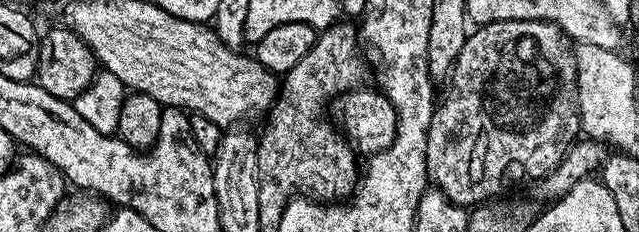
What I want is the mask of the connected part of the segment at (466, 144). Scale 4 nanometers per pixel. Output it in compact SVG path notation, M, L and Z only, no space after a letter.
M508 20L507 22L493 22L487 26L479 26L473 32L467 33L466 43L456 56L454 67L451 68L448 81L445 83L446 91L441 91L440 101L434 107L432 124L428 132L428 148L426 149L426 177L448 200L457 206L473 208L487 200L493 199L490 192L490 182L494 182L494 174L510 162L510 158L522 158L526 150L534 150L538 142L546 142L546 138L554 138L558 134L558 122L566 123L566 118L571 118L576 113L578 105L578 69L574 55L575 43L559 26L552 22L540 20Z

